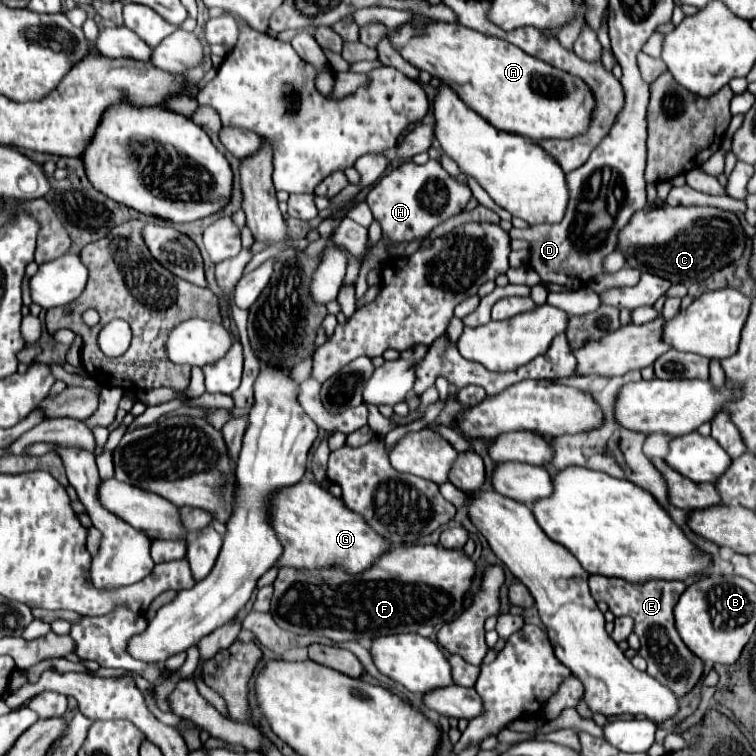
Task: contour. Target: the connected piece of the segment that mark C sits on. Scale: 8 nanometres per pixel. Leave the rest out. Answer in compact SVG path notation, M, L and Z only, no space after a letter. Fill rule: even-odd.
M657 205L651 209L637 211L629 225L619 233L619 251L625 253L627 265L635 267L643 273L651 273L663 277L671 283L697 283L709 279L715 271L739 261L745 251L745 231L739 217L731 211L723 211L717 207L669 207Z

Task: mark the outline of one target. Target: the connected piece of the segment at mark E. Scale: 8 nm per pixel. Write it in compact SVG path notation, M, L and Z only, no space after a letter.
M591 575L589 589L595 601L605 601L613 615L629 615L635 621L633 633L641 641L639 655L647 661L647 673L667 685L677 697L683 697L695 687L703 675L703 661L693 655L681 641L675 621L673 607L677 605L681 593L687 589L683 581L647 581L645 585L631 585L623 579L613 579L605 575Z

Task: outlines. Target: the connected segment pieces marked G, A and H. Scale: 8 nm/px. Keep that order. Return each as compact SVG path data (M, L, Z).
M301 481L289 489L281 489L275 493L275 501L271 505L271 519L275 531L285 547L281 559L275 567L295 567L295 569L321 569L321 567L339 567L345 573L359 575L383 553L391 551L391 543L383 539L359 513L347 509L347 505L333 497L327 489L321 489L313 481Z
M435 21L425 29L413 29L407 23L397 29L391 41L411 65L445 81L475 113L499 131L545 141L575 139L587 133L591 125L595 95L579 77L531 57L503 39L485 37L457 23Z
M411 161L401 163L381 177L369 191L367 203L373 211L373 217L383 227L383 239L391 241L411 241L425 237L435 225L443 219L461 213L461 209L473 197L467 183L457 181L449 175L439 161L427 161L425 165L415 165Z

